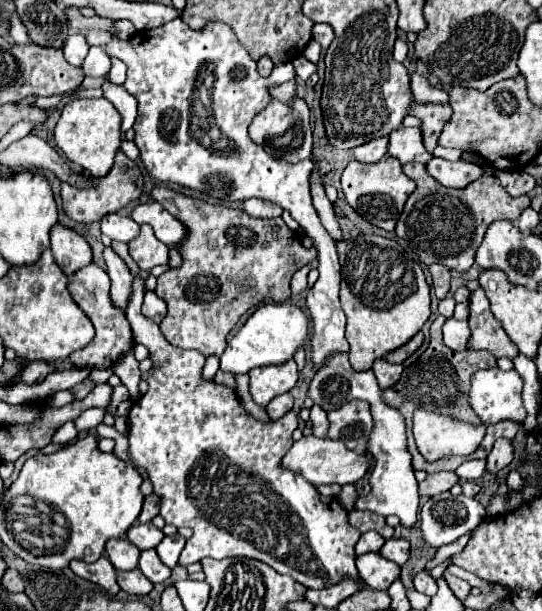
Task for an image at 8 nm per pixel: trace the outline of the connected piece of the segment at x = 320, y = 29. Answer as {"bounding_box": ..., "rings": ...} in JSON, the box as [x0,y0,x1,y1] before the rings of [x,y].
{"bounding_box":[313,24,335,50],"rings":[[[315,24],[313,26],[313,40],[317,40],[323,50],[327,50],[327,46],[333,42],[333,38],[335,38],[335,34],[329,24]]]}

